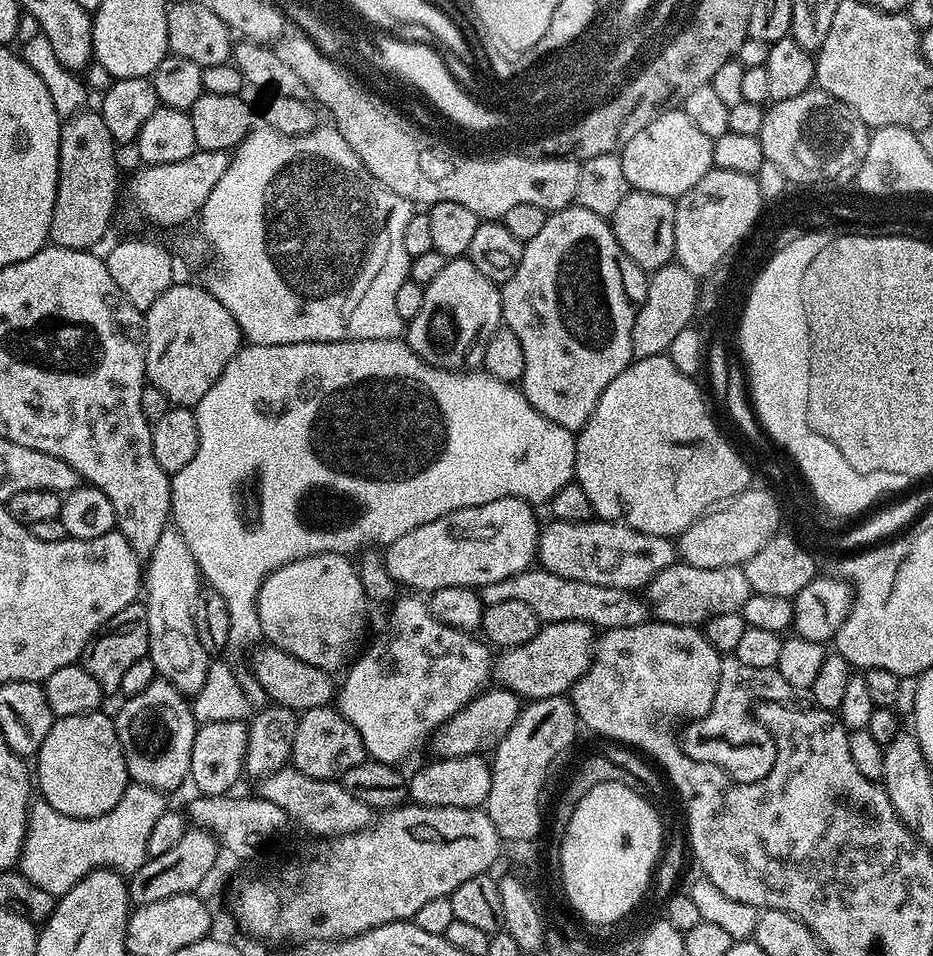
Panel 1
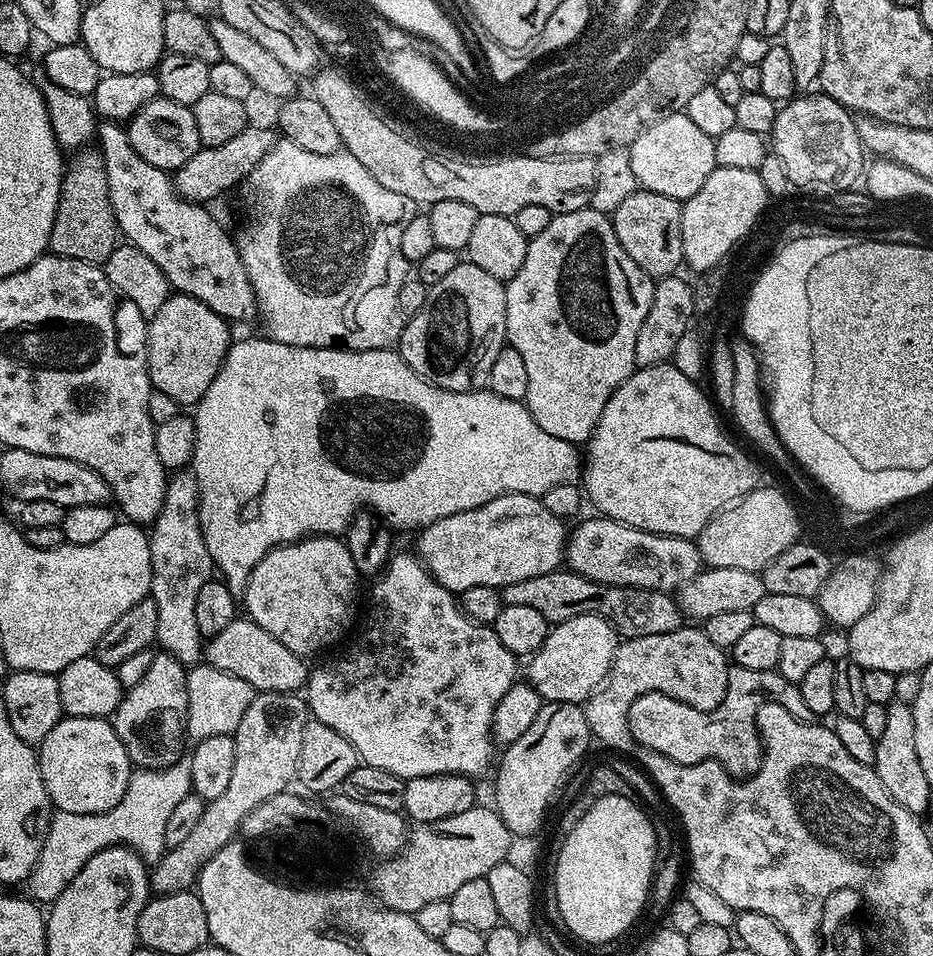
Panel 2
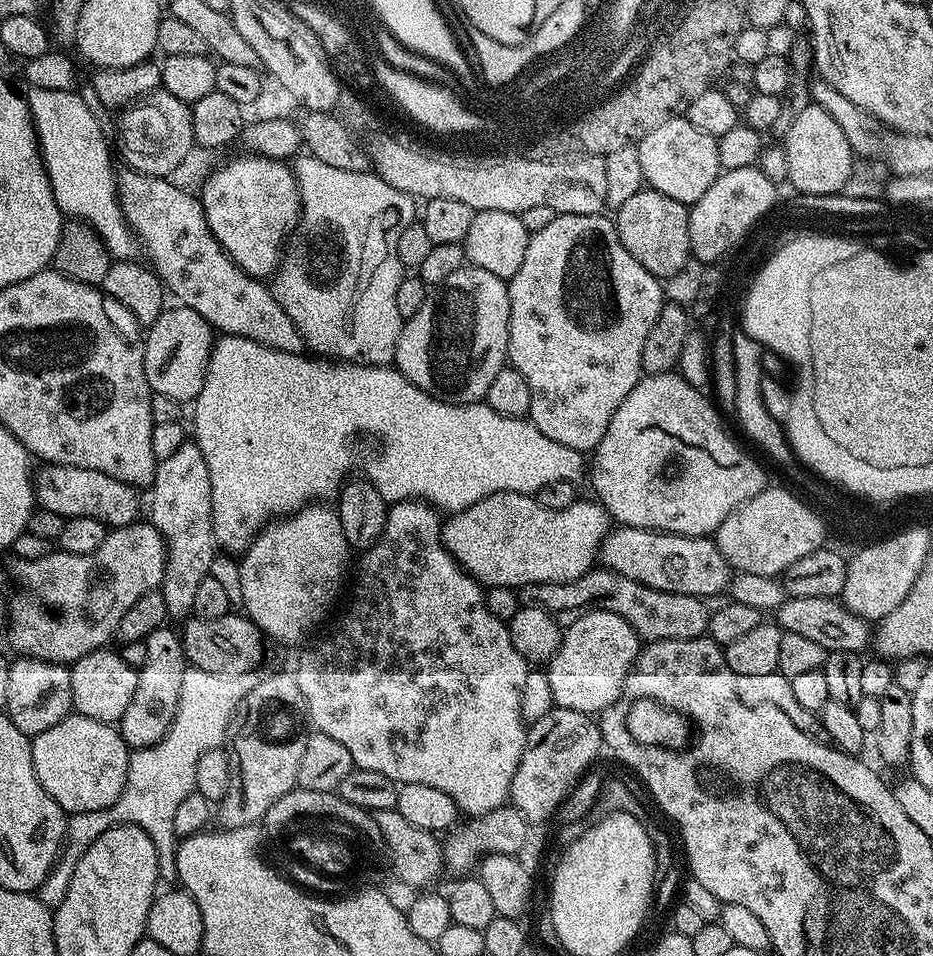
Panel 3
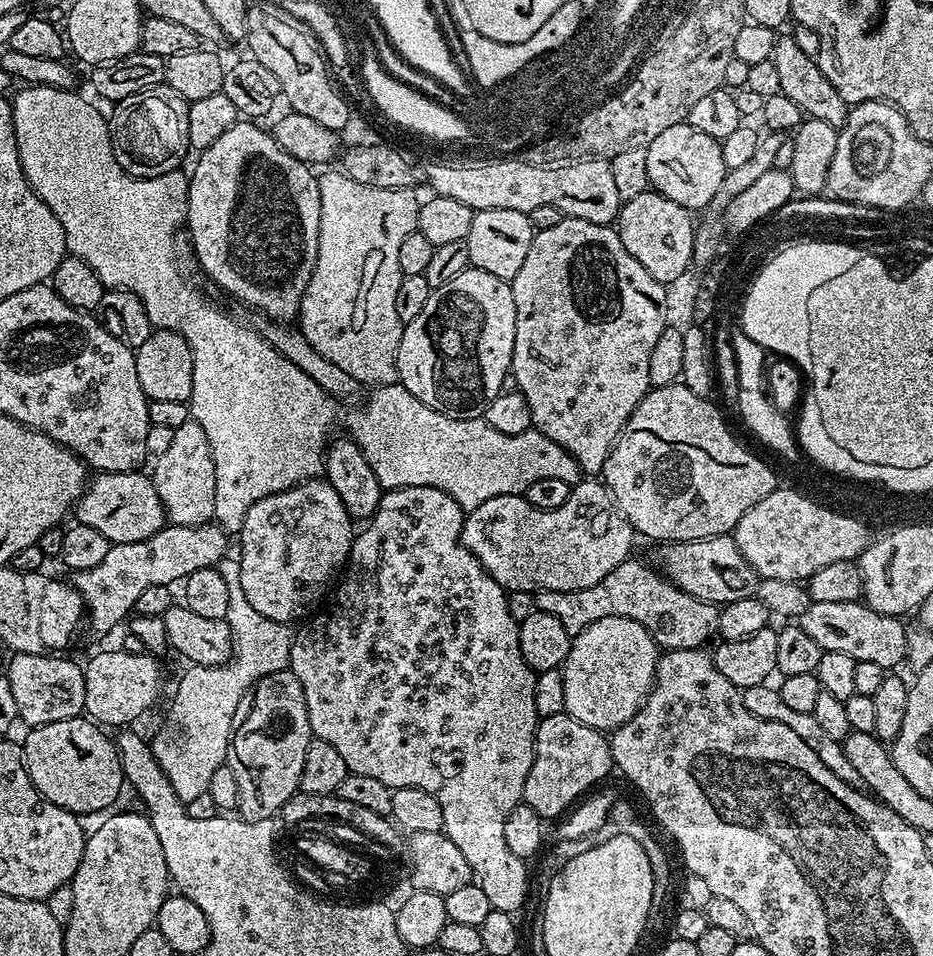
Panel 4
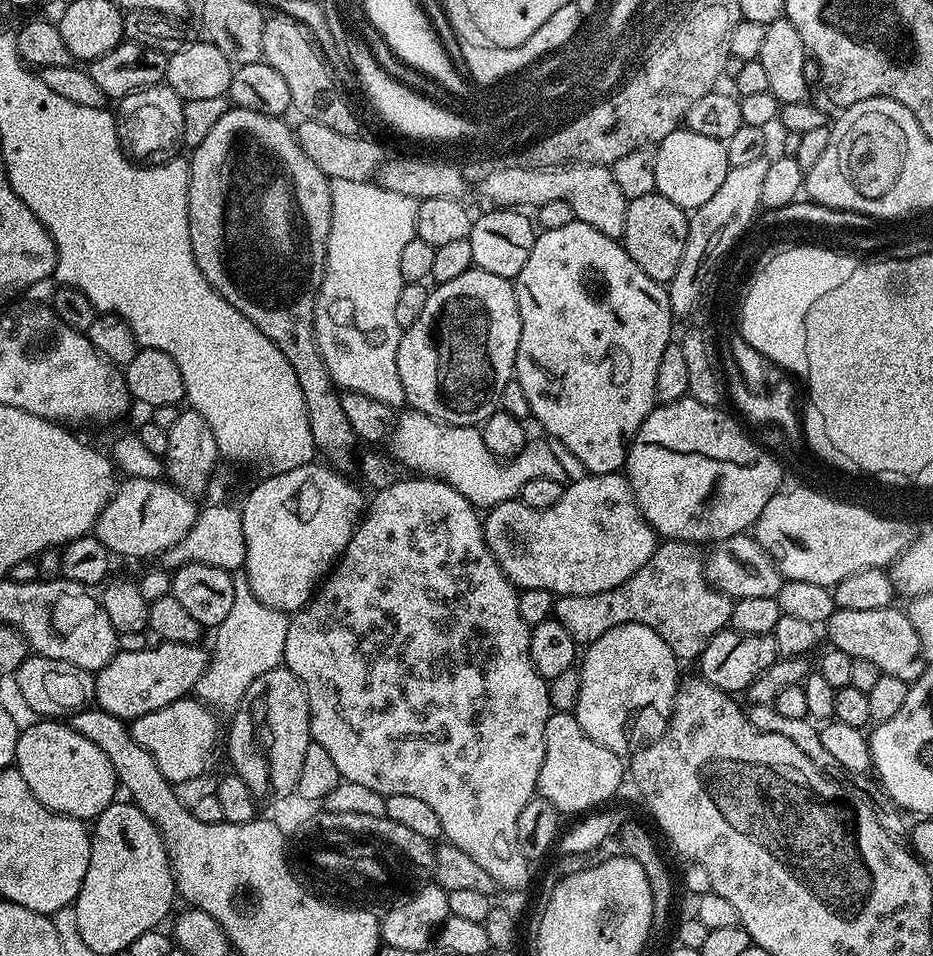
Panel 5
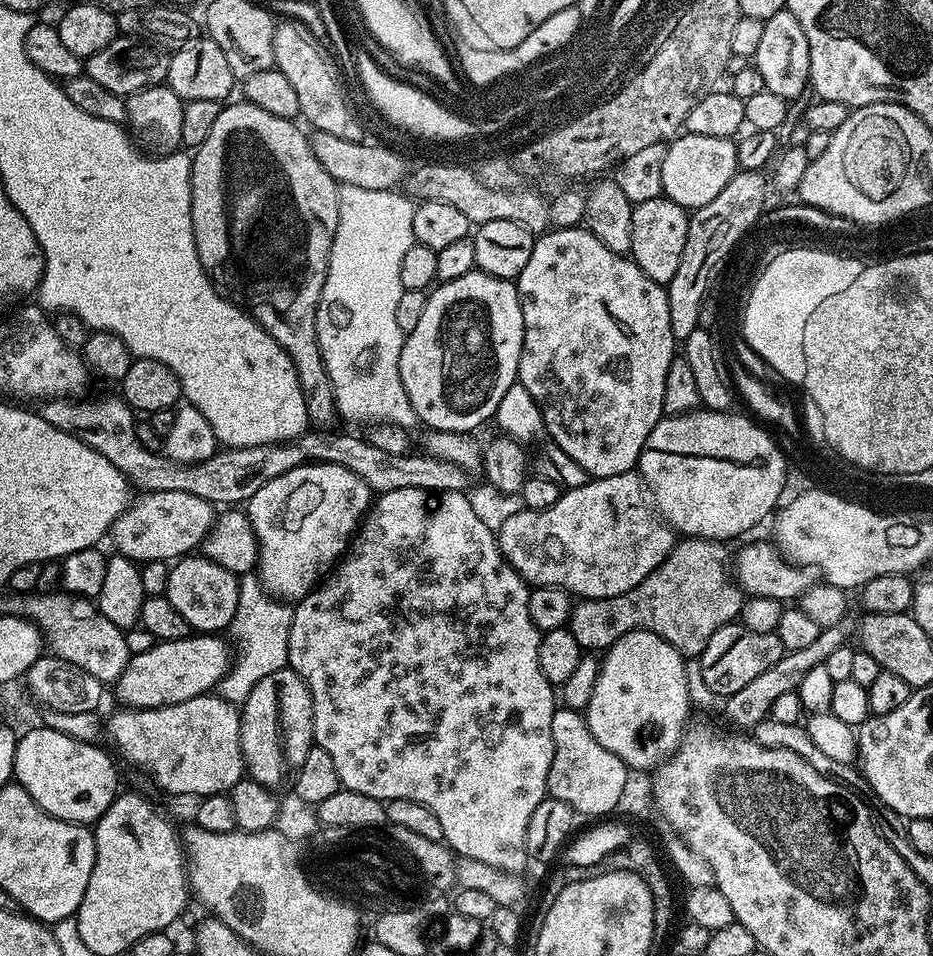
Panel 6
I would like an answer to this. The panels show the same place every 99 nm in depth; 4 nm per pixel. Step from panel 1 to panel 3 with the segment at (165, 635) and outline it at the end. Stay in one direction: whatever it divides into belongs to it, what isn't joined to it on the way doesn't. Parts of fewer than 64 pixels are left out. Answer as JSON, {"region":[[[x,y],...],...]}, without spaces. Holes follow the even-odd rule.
{"region":[[[185,442],[170,455],[159,461],[150,489],[152,516],[150,522],[164,535],[168,547],[166,570],[162,591],[166,610],[174,621],[183,621],[193,615],[194,594],[198,582],[208,577],[210,562],[218,555],[216,536],[212,532],[212,507],[210,506],[210,470],[202,450],[194,442]]]}

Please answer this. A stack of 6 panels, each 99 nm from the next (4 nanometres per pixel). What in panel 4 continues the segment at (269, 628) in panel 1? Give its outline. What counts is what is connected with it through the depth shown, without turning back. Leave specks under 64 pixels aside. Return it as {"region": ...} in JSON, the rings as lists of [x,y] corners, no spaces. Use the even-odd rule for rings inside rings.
{"region":[[[313,478],[254,502],[250,510],[246,510],[238,539],[242,591],[250,601],[250,606],[254,606],[254,610],[258,610],[258,614],[265,618],[291,625],[292,620],[303,621],[325,599],[334,577],[348,563],[354,539],[354,521],[346,506],[342,506],[342,498],[338,498],[334,486],[330,486],[323,478]]]}

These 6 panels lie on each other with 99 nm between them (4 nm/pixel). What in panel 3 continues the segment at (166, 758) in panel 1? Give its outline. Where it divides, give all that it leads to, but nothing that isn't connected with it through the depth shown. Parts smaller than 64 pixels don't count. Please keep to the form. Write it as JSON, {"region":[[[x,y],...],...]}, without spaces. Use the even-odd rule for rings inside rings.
{"region":[[[171,626],[154,630],[144,640],[146,642],[146,662],[138,670],[138,687],[126,714],[122,714],[118,731],[129,749],[149,748],[158,743],[170,730],[174,714],[178,710],[178,694],[182,690],[184,672],[190,666],[184,656],[181,633]]]}

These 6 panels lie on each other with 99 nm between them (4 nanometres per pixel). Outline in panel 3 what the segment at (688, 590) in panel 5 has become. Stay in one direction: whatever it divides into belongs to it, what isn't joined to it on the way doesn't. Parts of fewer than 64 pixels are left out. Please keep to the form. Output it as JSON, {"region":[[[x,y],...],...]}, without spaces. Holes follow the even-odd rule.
{"region":[[[603,566],[593,567],[592,571],[582,574],[582,578],[574,582],[528,584],[519,589],[518,595],[521,605],[546,610],[561,626],[573,624],[587,612],[618,614],[618,618],[626,618],[626,622],[630,622],[636,635],[644,642],[698,638],[708,630],[710,608],[704,605],[707,603],[701,597],[654,590]]]}

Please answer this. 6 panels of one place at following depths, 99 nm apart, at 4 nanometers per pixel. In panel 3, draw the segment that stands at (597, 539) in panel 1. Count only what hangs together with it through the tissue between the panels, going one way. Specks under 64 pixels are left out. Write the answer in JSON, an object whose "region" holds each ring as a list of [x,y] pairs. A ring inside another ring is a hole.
{"region":[[[613,527],[608,537],[600,543],[598,560],[603,567],[626,578],[634,578],[634,582],[642,582],[642,586],[701,598],[716,596],[719,592],[727,593],[734,575],[734,570],[726,562],[722,550],[718,550],[715,539],[707,536],[675,536],[672,532],[652,532],[648,528]]]}

